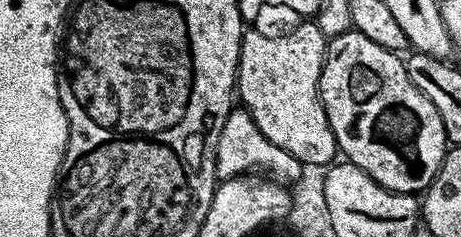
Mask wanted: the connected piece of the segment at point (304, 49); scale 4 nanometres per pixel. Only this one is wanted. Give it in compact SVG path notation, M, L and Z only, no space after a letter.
M317 22L299 23L302 24L287 35L270 36L250 30L243 34L236 95L239 100L242 98L241 106L272 145L292 153L292 157L304 165L311 163L314 167L325 168L333 164L339 154L338 142L328 125L318 93L328 39L322 35Z

